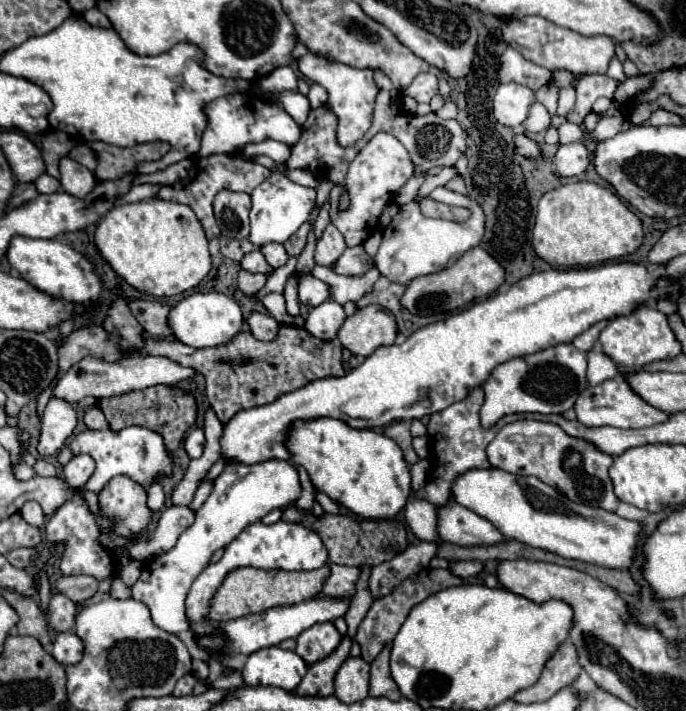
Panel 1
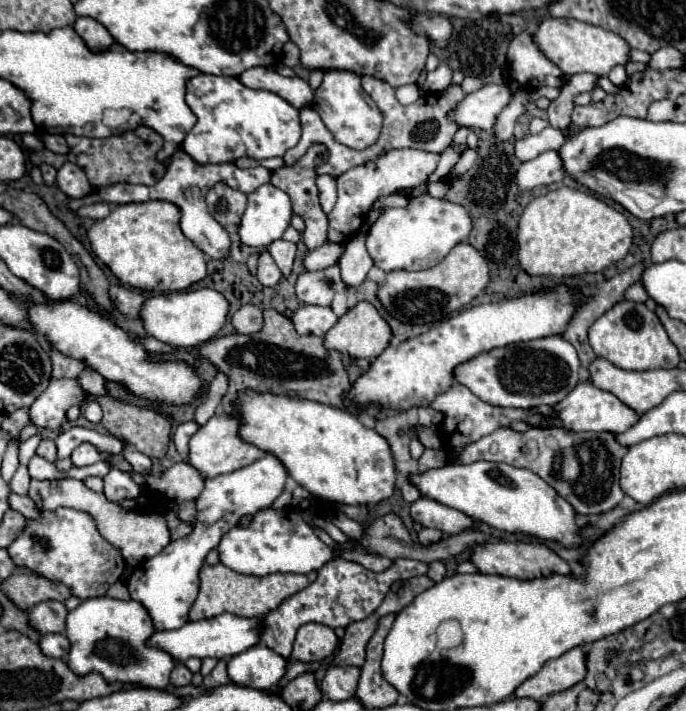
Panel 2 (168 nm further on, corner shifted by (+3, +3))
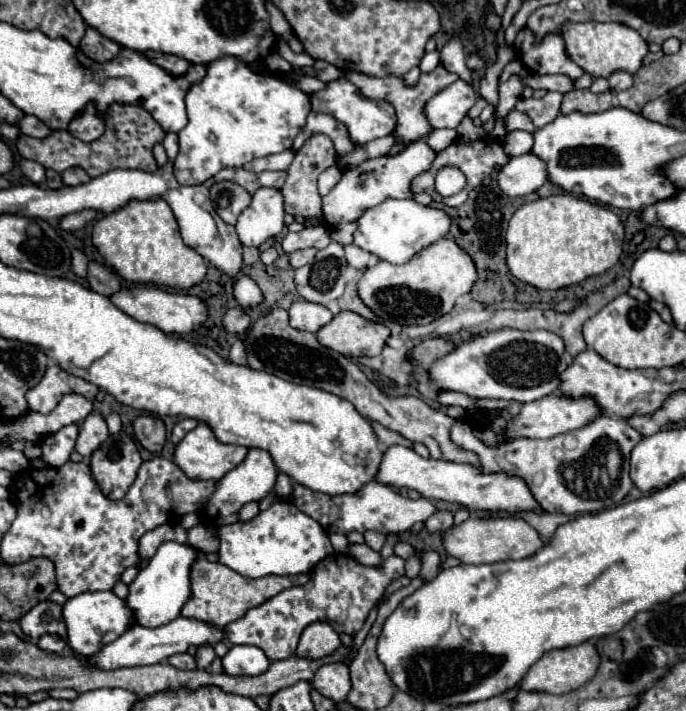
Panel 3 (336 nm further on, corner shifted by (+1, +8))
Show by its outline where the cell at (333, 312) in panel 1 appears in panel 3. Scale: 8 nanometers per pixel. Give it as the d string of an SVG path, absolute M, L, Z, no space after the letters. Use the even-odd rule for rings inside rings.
M295 301L289 313L291 313L291 325L295 329L311 333L317 333L323 325L327 325L333 319L333 313L325 305L309 301Z

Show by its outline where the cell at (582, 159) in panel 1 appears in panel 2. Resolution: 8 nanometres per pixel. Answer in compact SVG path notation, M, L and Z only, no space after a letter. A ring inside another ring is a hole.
M555 150L543 152L537 158L523 162L515 174L519 190L533 190L537 186L549 186L565 178L563 162Z

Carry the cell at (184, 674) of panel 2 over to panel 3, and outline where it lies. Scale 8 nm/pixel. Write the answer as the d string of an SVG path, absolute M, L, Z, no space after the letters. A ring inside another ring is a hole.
M181 653L181 655L173 655L169 659L169 663L177 669L193 669L195 667L195 659L189 653Z

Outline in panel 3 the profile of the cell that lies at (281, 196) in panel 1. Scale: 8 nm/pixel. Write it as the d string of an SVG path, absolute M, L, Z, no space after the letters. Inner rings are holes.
M261 187L255 191L251 205L239 215L235 225L243 245L259 247L271 237L277 237L285 227L283 193L279 189Z

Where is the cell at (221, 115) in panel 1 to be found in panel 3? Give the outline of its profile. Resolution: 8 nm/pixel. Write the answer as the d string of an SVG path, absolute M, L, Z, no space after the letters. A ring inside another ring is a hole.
M235 57L209 63L201 83L189 87L185 103L189 123L179 131L181 151L173 161L181 185L201 185L225 167L241 167L251 159L291 149L311 111L307 93L275 75L253 73L245 61Z

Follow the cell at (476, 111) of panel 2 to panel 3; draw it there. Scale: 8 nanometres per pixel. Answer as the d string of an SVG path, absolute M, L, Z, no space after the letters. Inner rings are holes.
M459 79L427 101L425 105L427 119L435 129L445 127L455 129L469 113L469 109L479 101L479 97L481 97L479 91L471 83Z

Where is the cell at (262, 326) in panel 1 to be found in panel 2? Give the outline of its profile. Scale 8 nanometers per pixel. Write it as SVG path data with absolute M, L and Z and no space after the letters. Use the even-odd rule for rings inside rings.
M245 304L233 314L231 324L235 326L237 334L255 334L255 330L263 328L263 312L253 304Z

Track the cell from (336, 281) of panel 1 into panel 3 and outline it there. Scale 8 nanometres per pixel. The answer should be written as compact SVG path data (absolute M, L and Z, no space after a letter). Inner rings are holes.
M353 243L345 245L345 255L347 255L347 263L355 269L365 269L369 263L369 257L371 257L367 251L363 251L361 247L357 247Z

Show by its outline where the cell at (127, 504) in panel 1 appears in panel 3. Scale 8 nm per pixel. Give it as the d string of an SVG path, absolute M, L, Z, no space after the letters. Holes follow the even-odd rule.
M109 435L109 439L91 455L91 471L109 499L121 499L141 467L137 445L127 435Z

